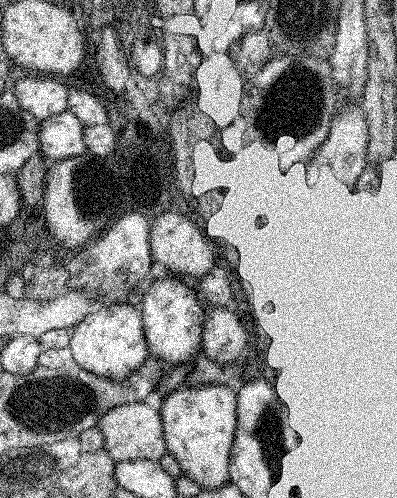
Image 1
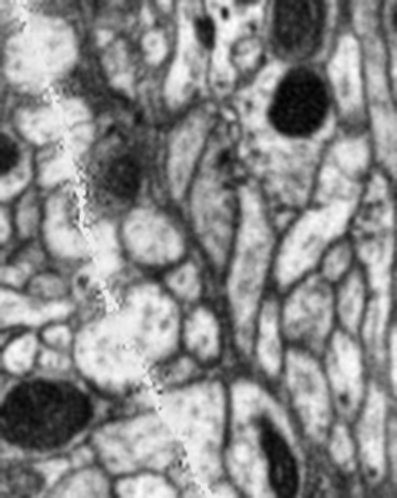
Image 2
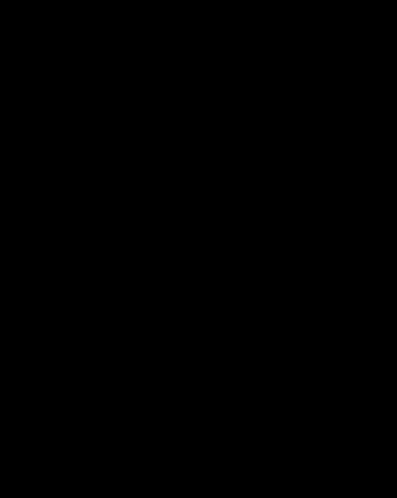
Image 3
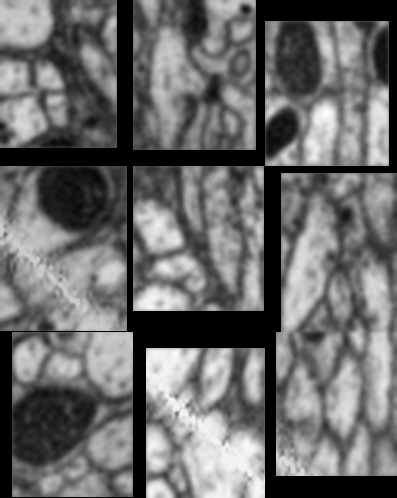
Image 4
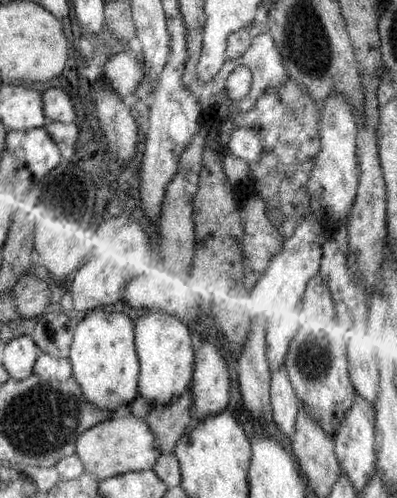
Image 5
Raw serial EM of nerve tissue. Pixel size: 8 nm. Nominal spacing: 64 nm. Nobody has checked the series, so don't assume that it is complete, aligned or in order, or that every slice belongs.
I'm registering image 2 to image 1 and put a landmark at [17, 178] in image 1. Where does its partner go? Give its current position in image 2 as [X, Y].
[17, 203]

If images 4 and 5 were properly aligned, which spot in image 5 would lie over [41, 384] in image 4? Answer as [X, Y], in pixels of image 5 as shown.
[36, 379]

